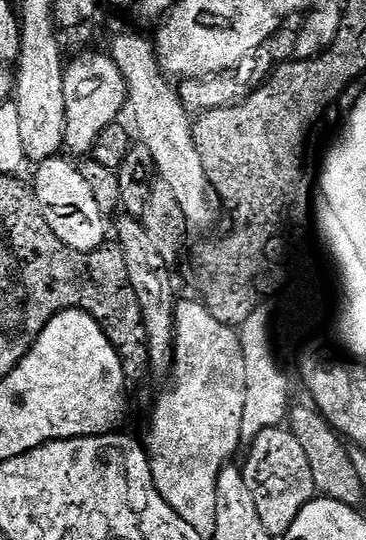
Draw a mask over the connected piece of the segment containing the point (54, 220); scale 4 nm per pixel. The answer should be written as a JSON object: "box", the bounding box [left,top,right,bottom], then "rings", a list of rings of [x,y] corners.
{"box":[31,155,107,253],"rings":[[[58,155],[40,162],[36,166],[37,174],[31,180],[31,188],[43,211],[43,219],[47,219],[47,227],[51,227],[51,231],[55,231],[57,238],[67,247],[80,253],[90,253],[106,244],[107,214],[95,203],[94,192],[81,176],[78,166],[63,158]]]}

